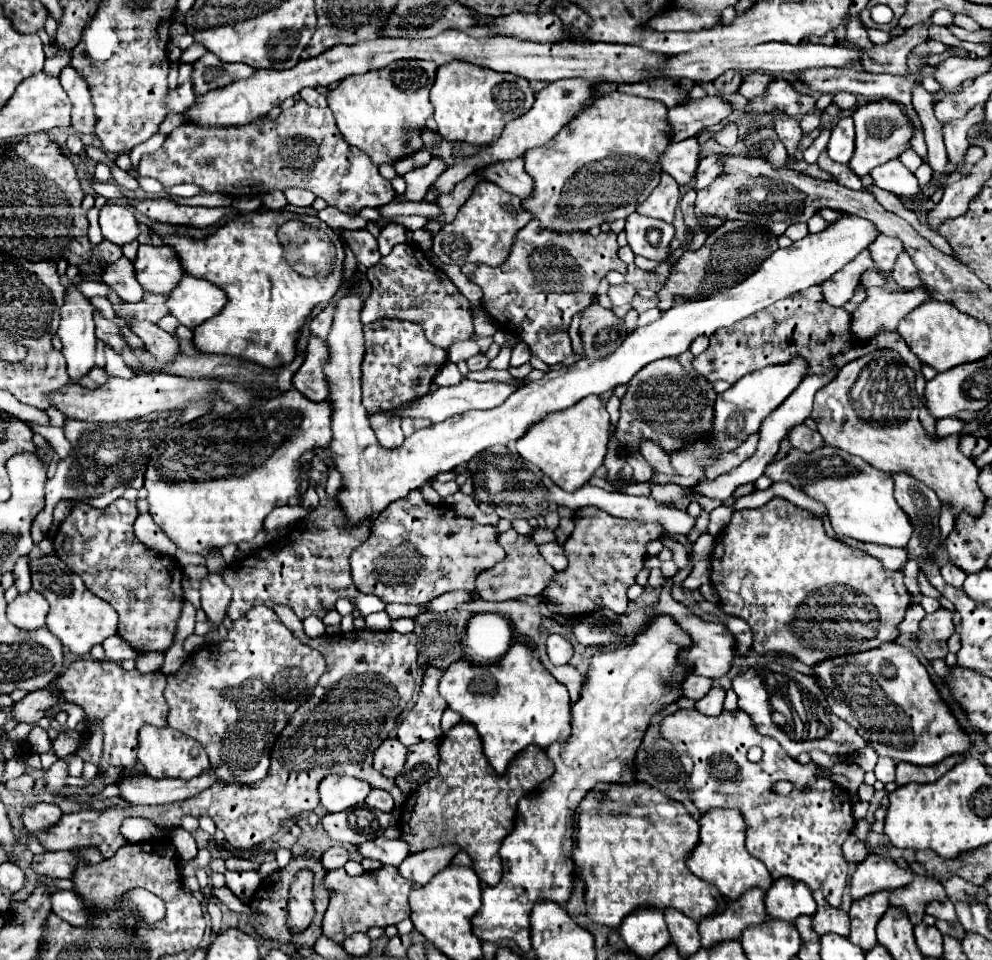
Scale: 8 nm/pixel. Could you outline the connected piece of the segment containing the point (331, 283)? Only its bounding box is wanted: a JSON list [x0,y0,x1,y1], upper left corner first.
[162,210,344,368]

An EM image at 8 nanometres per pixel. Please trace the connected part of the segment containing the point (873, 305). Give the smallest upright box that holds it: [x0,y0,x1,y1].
[850,286,930,346]

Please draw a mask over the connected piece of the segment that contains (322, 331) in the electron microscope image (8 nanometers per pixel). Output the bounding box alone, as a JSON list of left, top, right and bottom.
[310,302,334,338]

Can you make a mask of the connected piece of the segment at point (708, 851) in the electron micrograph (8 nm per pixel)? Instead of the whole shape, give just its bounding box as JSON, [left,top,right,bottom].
[688,808,774,900]

